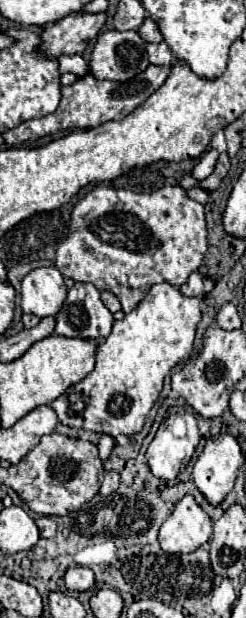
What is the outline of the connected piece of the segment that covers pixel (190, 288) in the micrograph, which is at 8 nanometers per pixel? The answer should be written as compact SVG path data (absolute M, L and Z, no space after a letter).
M196 271L194 275L190 275L188 283L180 287L180 293L186 297L202 297L202 275Z

